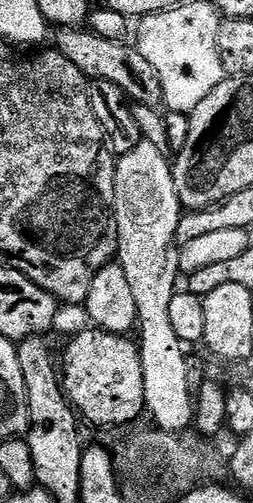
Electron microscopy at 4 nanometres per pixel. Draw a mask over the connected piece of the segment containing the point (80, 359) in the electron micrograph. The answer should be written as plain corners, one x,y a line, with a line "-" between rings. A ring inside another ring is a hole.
87,327
68,345
62,357
62,384
64,394
72,403
81,418
84,417
92,425
131,425
137,420
139,413
145,412
144,407
144,376
142,375
142,359
139,344
131,336
123,333
107,333
99,327

